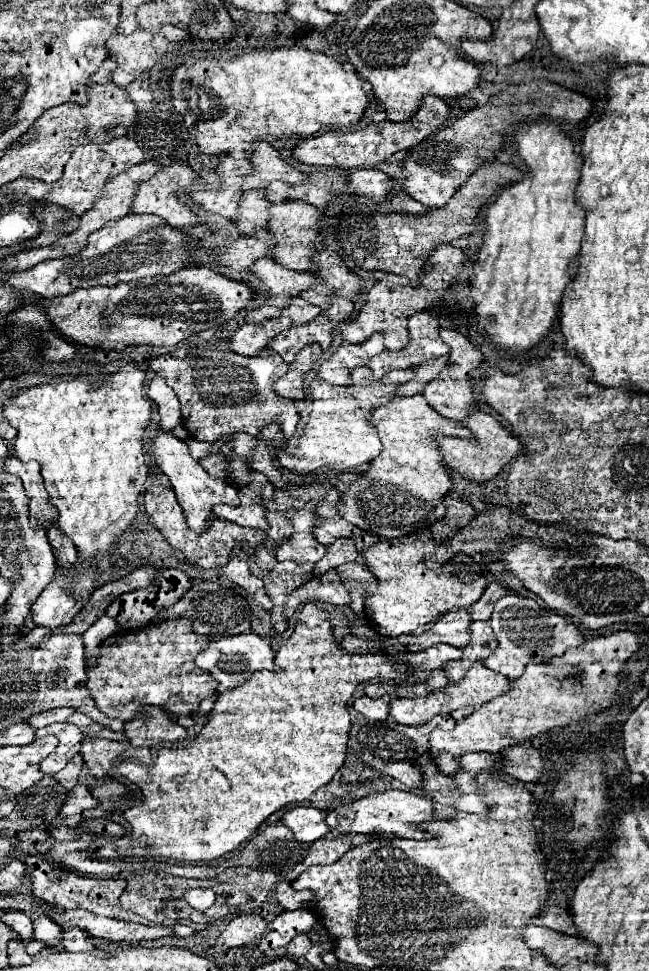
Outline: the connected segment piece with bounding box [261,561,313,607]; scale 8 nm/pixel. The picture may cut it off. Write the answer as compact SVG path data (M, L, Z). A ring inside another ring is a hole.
M283 561L277 563L265 577L261 577L273 605L283 607L289 593L303 583L303 575L313 575L313 563L295 565L291 561Z

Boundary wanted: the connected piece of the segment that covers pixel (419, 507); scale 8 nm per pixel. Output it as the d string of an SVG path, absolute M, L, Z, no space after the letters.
M421 393L393 397L387 405L373 409L369 421L377 429L383 449L371 459L369 469L339 493L339 517L379 539L395 539L427 529L445 515L443 497L451 489L451 477L443 469L443 457L433 437L443 433L471 439L471 433L459 421L441 417Z

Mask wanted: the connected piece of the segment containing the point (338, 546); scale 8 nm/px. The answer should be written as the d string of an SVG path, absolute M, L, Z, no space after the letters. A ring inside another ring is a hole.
M341 537L335 543L331 543L327 547L327 553L323 555L323 559L315 563L315 575L321 575L321 573L325 573L329 569L335 569L335 567L339 567L343 563L355 561L357 557L359 557L359 553L357 553L357 549L353 545L353 539Z

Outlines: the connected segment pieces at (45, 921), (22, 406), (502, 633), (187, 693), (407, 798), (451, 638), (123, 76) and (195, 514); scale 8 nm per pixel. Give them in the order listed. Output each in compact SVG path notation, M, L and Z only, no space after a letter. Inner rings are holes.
M41 915L41 917L37 917L33 921L33 927L35 927L35 937L39 941L49 943L49 947L59 945L59 941L61 941L61 927L53 919Z
M127 361L119 371L109 375L73 375L71 371L63 371L61 375L69 379L61 379L55 385L15 387L3 415L17 429L15 455L21 461L35 459L41 463L49 503L59 511L59 527L75 543L79 555L89 559L97 553L107 553L139 511L137 499L149 475L147 447L143 443L145 427L151 423L151 403L143 393L147 373L135 361Z
M507 593L495 603L489 623L497 637L497 649L483 659L483 663L511 681L523 675L527 663L549 663L553 657L561 657L569 647L581 645L581 631L577 623L517 593Z
M171 619L171 623L159 623L159 627L147 627L147 631L123 631L123 635L113 635L107 641L115 641L115 643L99 645L99 655L93 661L95 665L87 667L87 685L85 685L91 691L91 697L95 699L97 707L107 717L127 721L127 719L133 719L135 715L139 715L139 711L145 705L159 705L173 719L177 719L181 715L191 715L205 697L213 695L217 691L215 679L211 679L211 675L207 675L207 671L199 671L193 663L195 655L203 647L207 647L209 637L195 635L191 631L191 623L187 623L187 619Z
M385 791L369 793L367 797L355 799L351 803L341 803L329 809L325 823L339 833L365 833L365 835L393 835L401 839L427 839L427 833L419 831L415 825L431 821L433 805L425 795L411 791Z
M465 609L449 611L435 623L433 629L421 633L419 637L413 637L413 643L409 643L407 647L419 645L419 651L423 651L435 643L447 643L461 649L469 643L469 623L471 623L471 617ZM415 639L419 639L419 643L415 643Z
M165 23L165 25L159 29L159 33L149 33L149 31L145 31L145 29L135 29L133 35L113 35L113 37L107 41L107 53L109 53L111 59L117 61L117 69L111 71L109 77L113 79L113 83L125 87L125 85L129 85L131 81L135 81L141 73L149 71L149 69L157 63L157 59L159 59L161 55L165 55L165 53L171 51L177 43L183 43L183 41L187 41L187 39L189 39L189 33L183 31L183 29L179 29L179 27L175 27L175 25L171 25L171 23Z
M155 431L155 435L151 437L149 443L149 453L151 459L157 463L157 467L169 477L173 491L181 503L181 507L187 513L187 525L191 525L193 531L203 531L207 527L207 519L211 519L211 507L217 503L227 503L227 505L239 505L239 497L237 491L227 485L221 479L213 479L201 465L197 459L193 459L187 451L187 445L183 439L175 437L171 431Z

